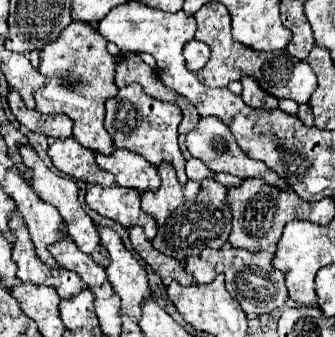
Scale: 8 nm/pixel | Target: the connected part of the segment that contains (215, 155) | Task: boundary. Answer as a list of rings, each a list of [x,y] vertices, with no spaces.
[[[201,118],[197,128],[191,130],[185,138],[187,150],[191,152],[193,158],[199,158],[207,168],[215,170],[215,172],[225,172],[225,174],[233,174],[239,178],[259,178],[263,182],[267,182],[269,186],[275,186],[279,190],[287,190],[287,184],[265,164],[259,164],[257,160],[249,160],[249,156],[245,156],[241,152],[241,148],[237,148],[237,142],[233,140],[233,134],[229,134],[229,128],[225,128],[225,124],[221,124],[221,120],[211,118]]]

